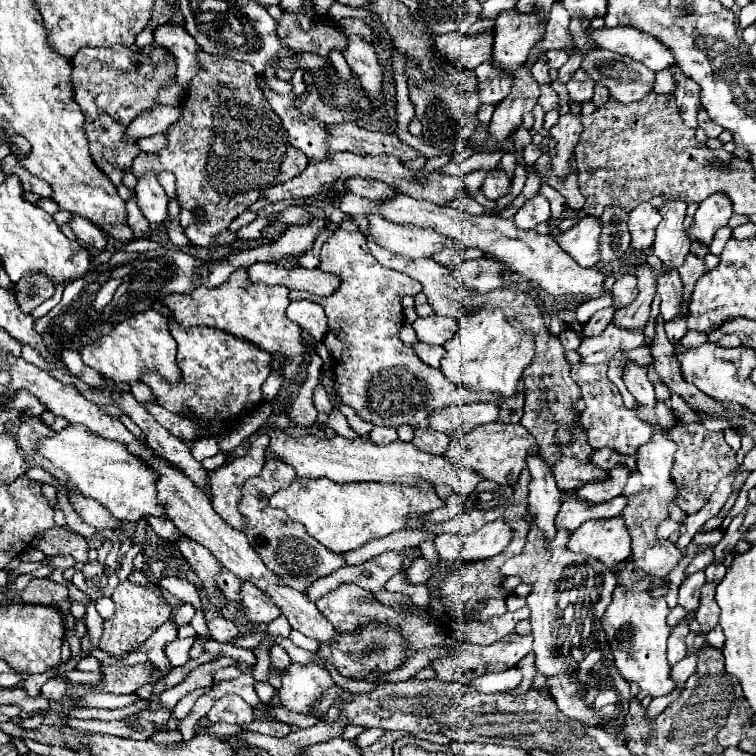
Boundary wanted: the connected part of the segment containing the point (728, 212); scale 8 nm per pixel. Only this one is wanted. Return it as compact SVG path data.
M712 194L712 198L706 198L696 210L694 222L686 230L688 240L710 246L716 230L726 226L732 214L734 210L728 198L724 198L724 194Z

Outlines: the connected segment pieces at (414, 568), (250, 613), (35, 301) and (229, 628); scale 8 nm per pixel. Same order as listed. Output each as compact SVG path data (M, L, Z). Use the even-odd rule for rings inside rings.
M420 556L408 568L408 576L406 578L408 578L410 584L420 584L420 582L426 582L430 576L432 576L432 564L424 556Z
M242 582L242 608L246 610L244 620L250 624L270 624L282 612L280 608L252 582Z
M28 274L20 278L14 288L10 288L14 294L20 310L24 314L30 314L36 306L40 306L44 300L48 300L54 294L54 282L46 274Z
M214 616L214 618L206 620L206 626L210 630L210 638L216 642L228 642L240 634L238 626L222 616Z

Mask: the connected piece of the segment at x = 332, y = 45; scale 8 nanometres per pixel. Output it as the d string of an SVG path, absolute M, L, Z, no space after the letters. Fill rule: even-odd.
M282 12L282 16L278 18L278 34L280 40L288 44L293 52L309 52L328 58L332 50L342 54L348 46L348 40L340 32L340 28L328 24L334 24L332 20L328 20L328 16L316 18L310 22L310 30L302 30L294 12Z

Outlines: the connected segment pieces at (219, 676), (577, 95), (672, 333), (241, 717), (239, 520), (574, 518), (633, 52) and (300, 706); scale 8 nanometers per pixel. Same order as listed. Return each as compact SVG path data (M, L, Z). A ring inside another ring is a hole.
M228 666L216 670L213 673L214 680L230 680L235 679L241 674L241 671L236 666Z
M578 68L578 70L574 72L574 76L570 78L570 82L566 84L566 88L568 88L570 98L574 98L578 104L582 104L582 102L586 102L586 100L592 98L594 80L592 80L588 74L584 74L582 68Z
M678 320L676 322L666 322L666 334L668 334L672 344L678 344L682 340L682 336L686 334L686 330L688 330L686 322L678 322Z
M228 694L214 702L214 706L212 706L212 710L208 711L206 718L212 722L228 722L228 724L246 724L248 726L250 722L258 720L258 714L240 696Z
M254 433L248 438L248 445L246 454L242 458L234 458L232 462L226 462L222 468L210 472L210 484L212 484L212 506L214 510L222 516L222 520L226 524L230 524L232 528L236 530L244 530L244 524L246 524L246 518L240 514L238 510L238 502L242 498L242 484L252 478L252 476L258 476L260 470L262 470L262 464L265 462L264 453L265 448L268 446L268 440L270 436L268 434Z
M566 492L562 496L562 506L556 514L556 528L568 528L576 530L580 524L596 518L614 518L620 516L624 506L626 506L626 496L616 496L604 504L586 504L580 502L572 492Z
M602 28L592 30L590 36L598 48L606 48L624 56L630 56L636 62L642 62L654 72L668 70L676 66L674 54L650 34L638 32L636 28Z
M290 664L278 690L280 704L290 712L316 716L312 706L320 702L330 686L334 686L334 680L326 668L318 664Z

